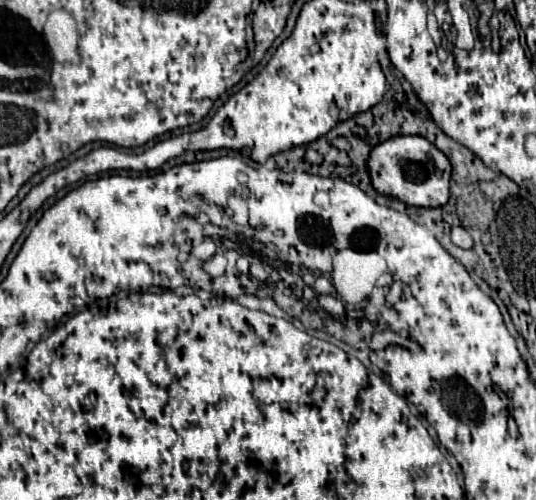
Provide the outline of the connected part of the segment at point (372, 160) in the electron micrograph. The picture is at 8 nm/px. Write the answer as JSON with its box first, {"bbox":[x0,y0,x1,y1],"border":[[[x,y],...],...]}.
{"bbox":[369,135,449,207],"border":[[[397,135],[375,145],[369,153],[369,177],[379,195],[399,199],[413,207],[441,207],[449,199],[449,159],[419,135]]]}

